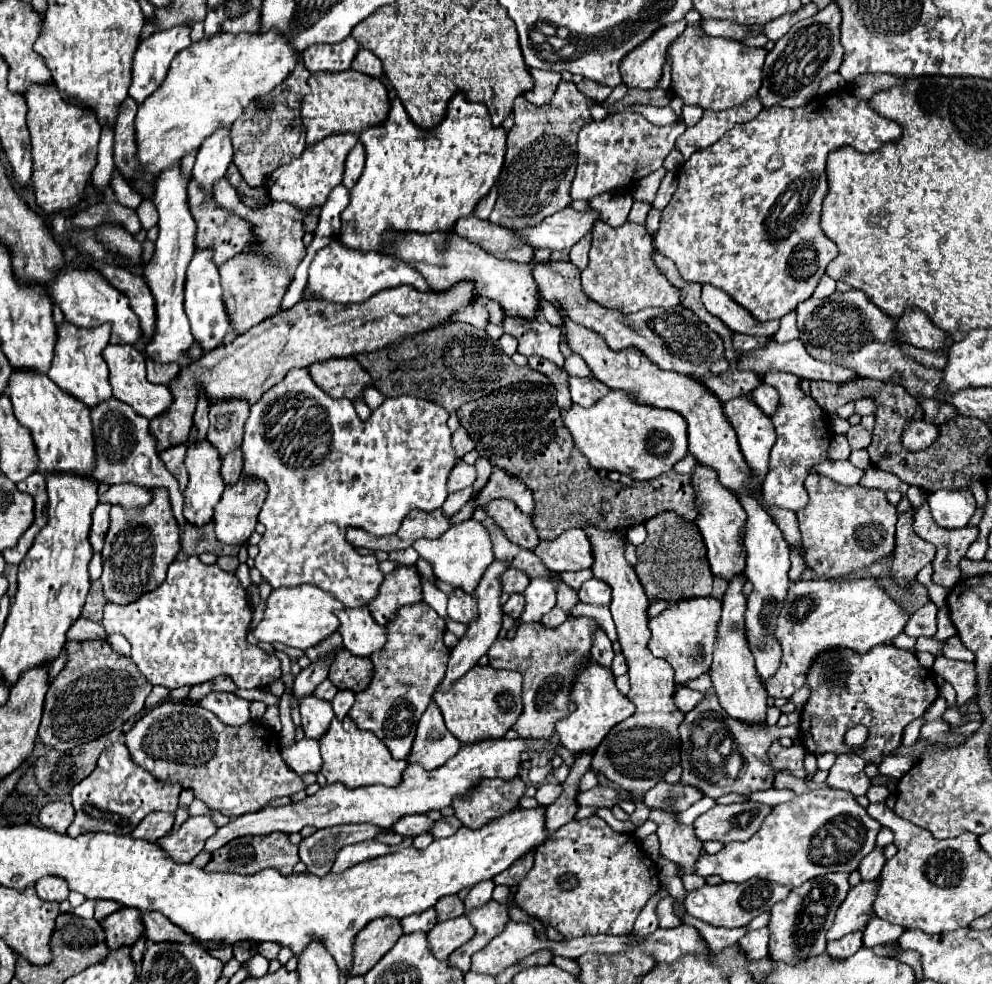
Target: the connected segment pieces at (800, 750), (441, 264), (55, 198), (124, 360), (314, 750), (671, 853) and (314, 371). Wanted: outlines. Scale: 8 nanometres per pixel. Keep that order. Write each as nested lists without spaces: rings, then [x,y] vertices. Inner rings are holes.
[[[774,742],[772,748],[770,748],[770,760],[772,760],[774,770],[780,772],[782,768],[786,768],[796,778],[806,778],[806,770],[804,770],[804,764],[802,764],[804,756],[806,756],[804,746],[784,748],[780,742]]]
[[[408,232],[398,238],[400,238],[396,240],[398,244],[394,242],[394,256],[410,264],[412,268],[416,268],[436,292],[446,292],[458,282],[466,280],[474,284],[476,300],[486,298],[486,300],[498,302],[506,316],[518,316],[526,320],[534,320],[538,316],[540,296],[538,296],[538,286],[530,274],[532,266],[510,262],[510,260],[500,260],[488,254],[486,250],[482,250],[478,244],[460,238],[458,234],[442,236],[440,232],[434,232],[434,234]],[[438,248],[444,248],[444,250],[438,250]]]
[[[54,84],[32,86],[26,92],[26,102],[34,160],[32,188],[36,202],[46,214],[60,214],[64,210],[76,208],[96,166],[100,124],[90,110],[82,110],[74,104],[64,102]]]
[[[108,344],[102,352],[102,358],[108,364],[110,384],[112,384],[116,400],[132,406],[138,414],[142,414],[148,420],[156,418],[160,412],[164,412],[170,406],[170,402],[172,402],[170,390],[166,386],[156,386],[146,380],[146,358],[140,350],[136,350],[134,346],[128,346],[128,344]]]
[[[304,738],[304,740],[292,744],[290,748],[284,748],[280,754],[282,754],[282,760],[288,764],[288,768],[292,768],[298,776],[302,776],[306,772],[318,774],[322,768],[320,746],[316,740]]]
[[[650,810],[650,820],[658,822],[660,852],[666,860],[680,866],[680,876],[694,874],[694,864],[700,858],[702,842],[698,842],[692,826],[676,824],[676,818],[670,810]]]
[[[350,356],[312,364],[308,370],[312,380],[332,398],[348,398],[352,402],[362,400],[366,386],[372,386],[370,374],[366,374],[366,370]]]

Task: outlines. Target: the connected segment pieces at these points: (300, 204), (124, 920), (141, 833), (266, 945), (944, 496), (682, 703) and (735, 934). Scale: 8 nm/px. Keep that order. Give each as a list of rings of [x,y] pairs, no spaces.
[[[332,134],[330,138],[324,138],[322,142],[308,146],[300,158],[292,160],[286,166],[280,166],[268,178],[266,188],[268,188],[270,198],[280,200],[280,202],[290,202],[300,210],[320,208],[326,202],[330,190],[342,182],[346,156],[354,148],[356,142],[358,142],[356,134]]]
[[[122,908],[104,918],[102,926],[106,930],[106,944],[112,950],[132,946],[140,936],[144,936],[144,922],[140,910]]]
[[[154,812],[148,814],[138,828],[132,832],[132,838],[142,838],[142,840],[152,840],[156,842],[158,838],[162,838],[164,834],[168,834],[174,826],[174,814],[162,814],[162,812]]]
[[[263,942],[258,945],[257,952],[270,961],[277,958],[281,948],[280,944],[275,942]]]
[[[968,488],[938,490],[928,496],[932,518],[942,528],[962,528],[976,510],[976,500]]]
[[[678,688],[678,692],[674,694],[674,702],[684,714],[694,710],[694,706],[698,706],[698,702],[702,702],[702,698],[706,698],[704,692],[696,692],[690,688]]]
[[[687,913],[684,915],[683,923],[691,924],[698,929],[715,954],[721,952],[726,946],[734,944],[748,932],[745,926],[734,929],[714,927]]]

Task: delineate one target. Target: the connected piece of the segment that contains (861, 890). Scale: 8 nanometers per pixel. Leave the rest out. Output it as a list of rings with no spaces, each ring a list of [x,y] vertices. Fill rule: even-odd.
[[[862,880],[848,892],[846,900],[840,904],[840,908],[836,912],[834,924],[828,932],[828,940],[838,940],[850,932],[864,932],[864,928],[868,926],[868,922],[874,914],[872,904],[874,904],[878,886],[880,886],[878,880],[874,880],[874,882]]]

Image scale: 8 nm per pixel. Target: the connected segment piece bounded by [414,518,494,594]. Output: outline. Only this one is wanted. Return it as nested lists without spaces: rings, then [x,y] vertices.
[[[466,520],[458,526],[450,526],[450,530],[446,534],[442,534],[436,540],[418,540],[414,542],[414,550],[432,564],[436,578],[440,578],[442,582],[452,584],[454,588],[464,590],[466,594],[474,594],[484,570],[492,564],[494,554],[492,554],[492,540],[488,530],[484,528],[484,524],[476,522],[476,520]]]

